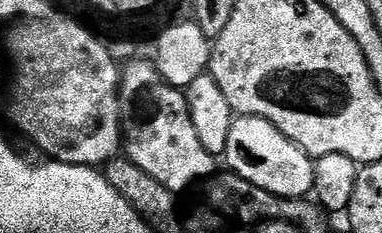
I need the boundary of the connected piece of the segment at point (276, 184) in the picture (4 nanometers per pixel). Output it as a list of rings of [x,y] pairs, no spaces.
[[[236,116],[231,123],[229,143],[225,154],[226,168],[232,173],[265,187],[265,191],[279,197],[303,199],[315,188],[315,166],[312,158],[298,149],[284,133],[277,131],[273,123],[260,117]]]

